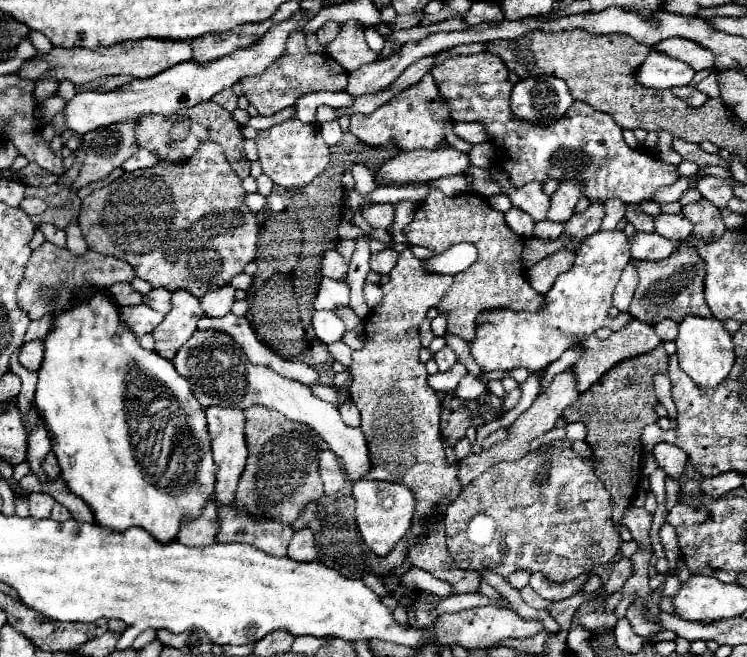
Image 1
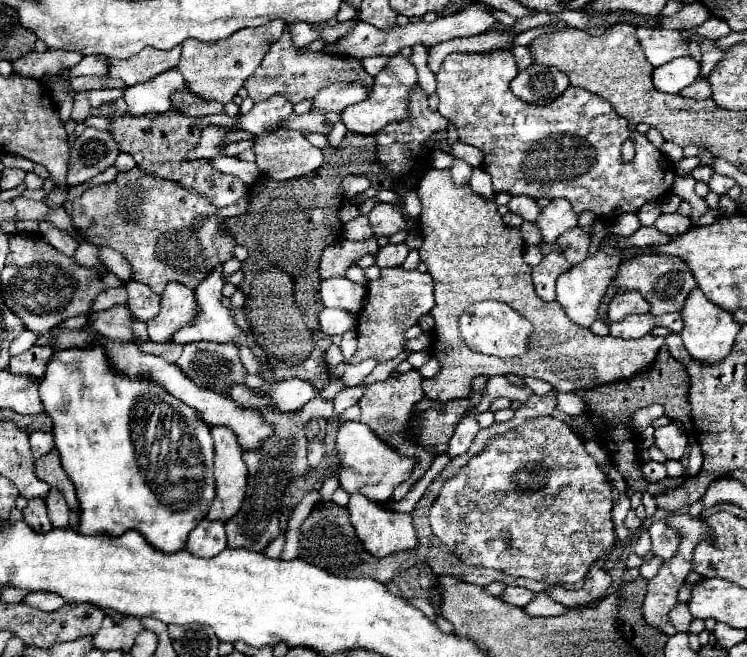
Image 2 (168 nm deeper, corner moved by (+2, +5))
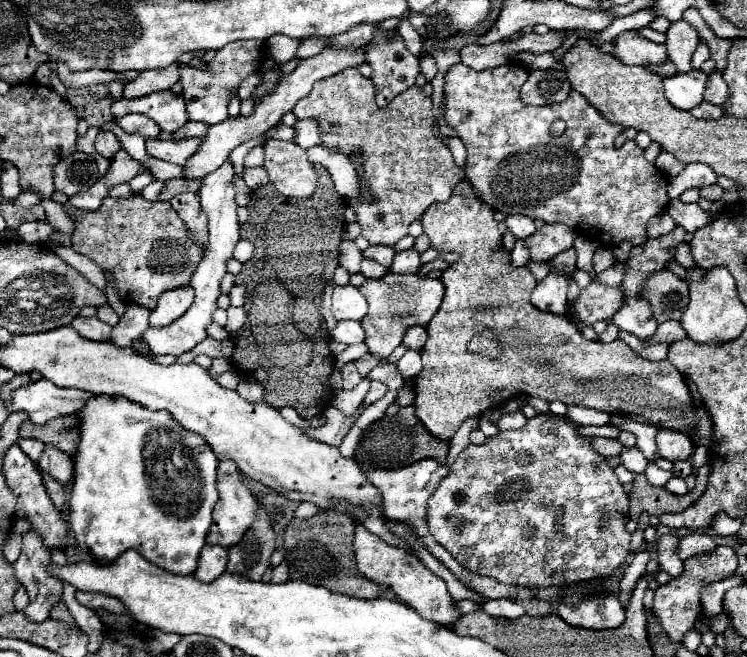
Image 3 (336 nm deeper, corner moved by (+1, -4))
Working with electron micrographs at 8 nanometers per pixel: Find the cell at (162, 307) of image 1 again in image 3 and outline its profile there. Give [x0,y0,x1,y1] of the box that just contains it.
[111,303,151,347]

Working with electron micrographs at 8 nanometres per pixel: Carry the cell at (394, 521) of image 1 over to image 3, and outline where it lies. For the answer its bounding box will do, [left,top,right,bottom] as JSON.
[353,523,461,627]

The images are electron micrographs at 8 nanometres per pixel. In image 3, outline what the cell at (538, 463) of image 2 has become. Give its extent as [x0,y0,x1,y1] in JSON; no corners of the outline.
[427,413,631,589]

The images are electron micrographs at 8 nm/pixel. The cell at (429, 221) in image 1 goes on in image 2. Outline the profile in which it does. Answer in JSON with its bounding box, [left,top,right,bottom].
[418,168,664,404]

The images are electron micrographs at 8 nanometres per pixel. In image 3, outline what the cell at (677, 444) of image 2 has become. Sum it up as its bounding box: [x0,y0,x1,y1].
[657,429,693,461]

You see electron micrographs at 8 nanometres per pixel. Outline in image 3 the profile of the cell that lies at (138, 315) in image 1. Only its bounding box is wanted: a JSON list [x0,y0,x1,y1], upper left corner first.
[71,317,113,341]

